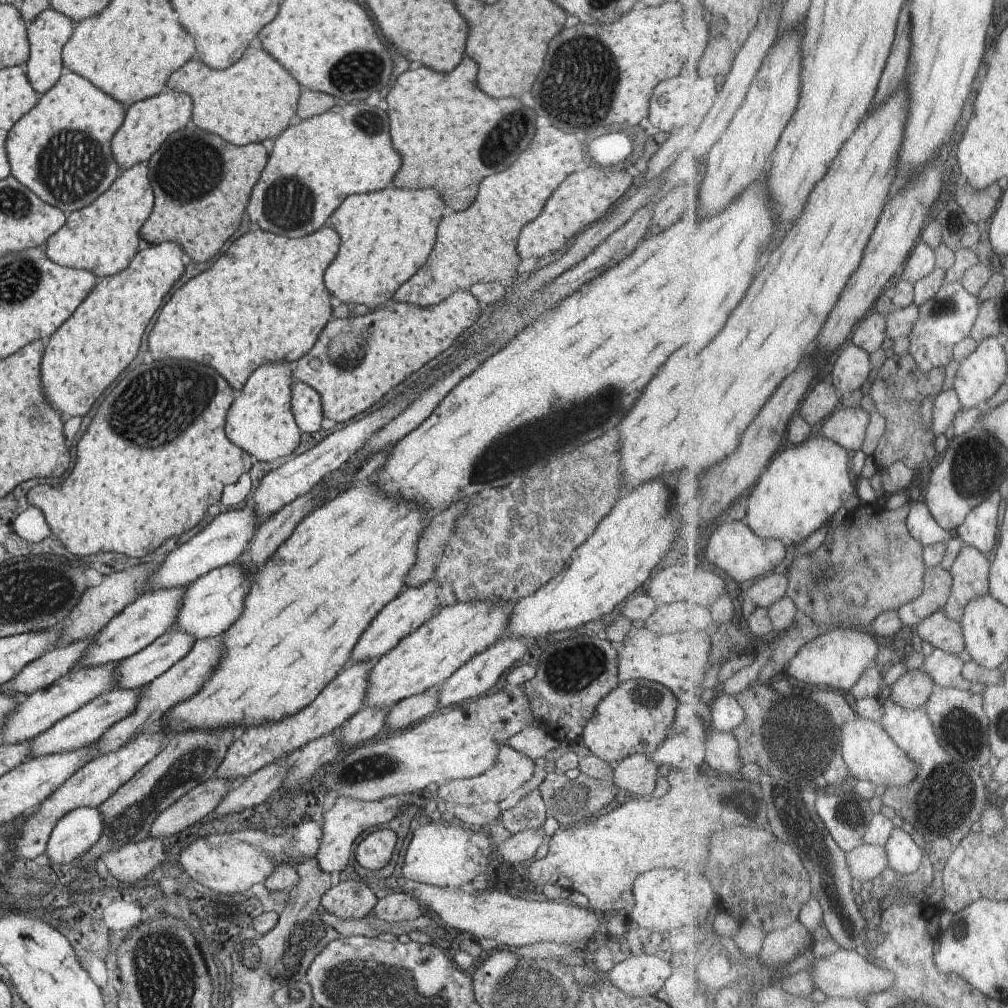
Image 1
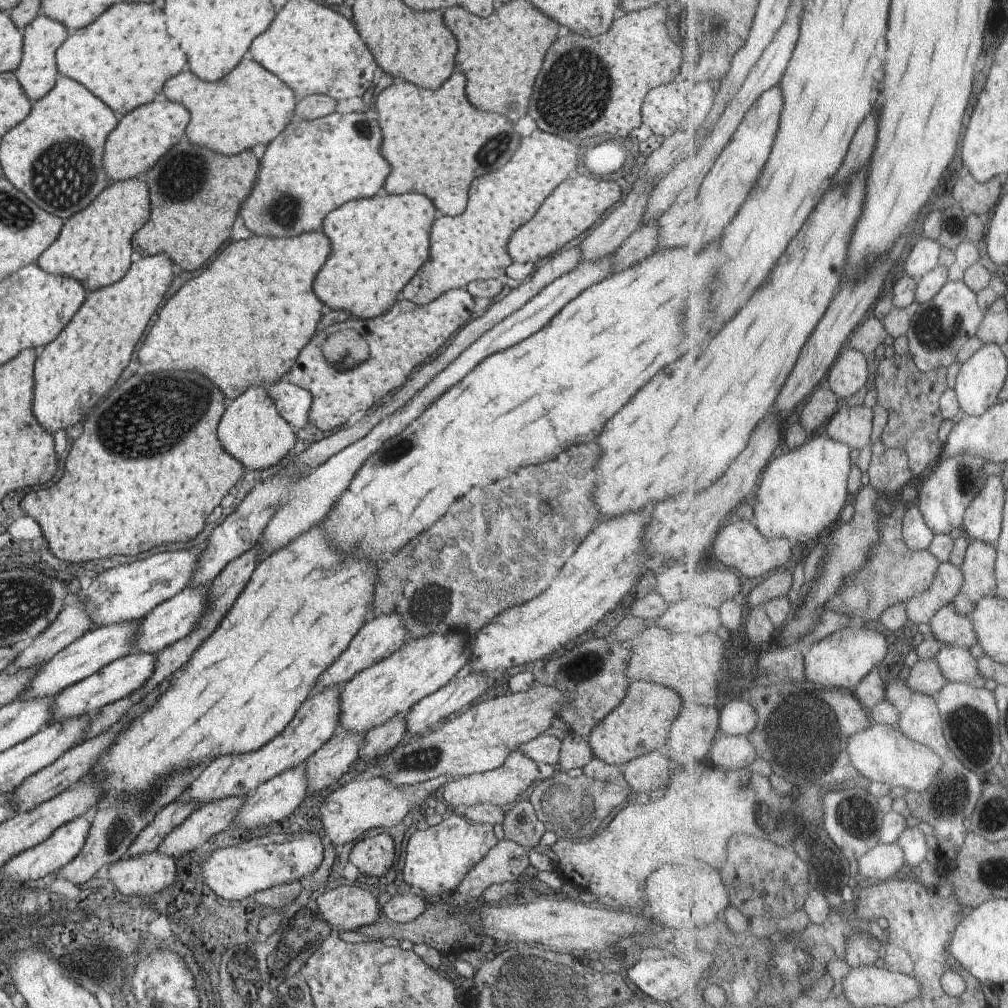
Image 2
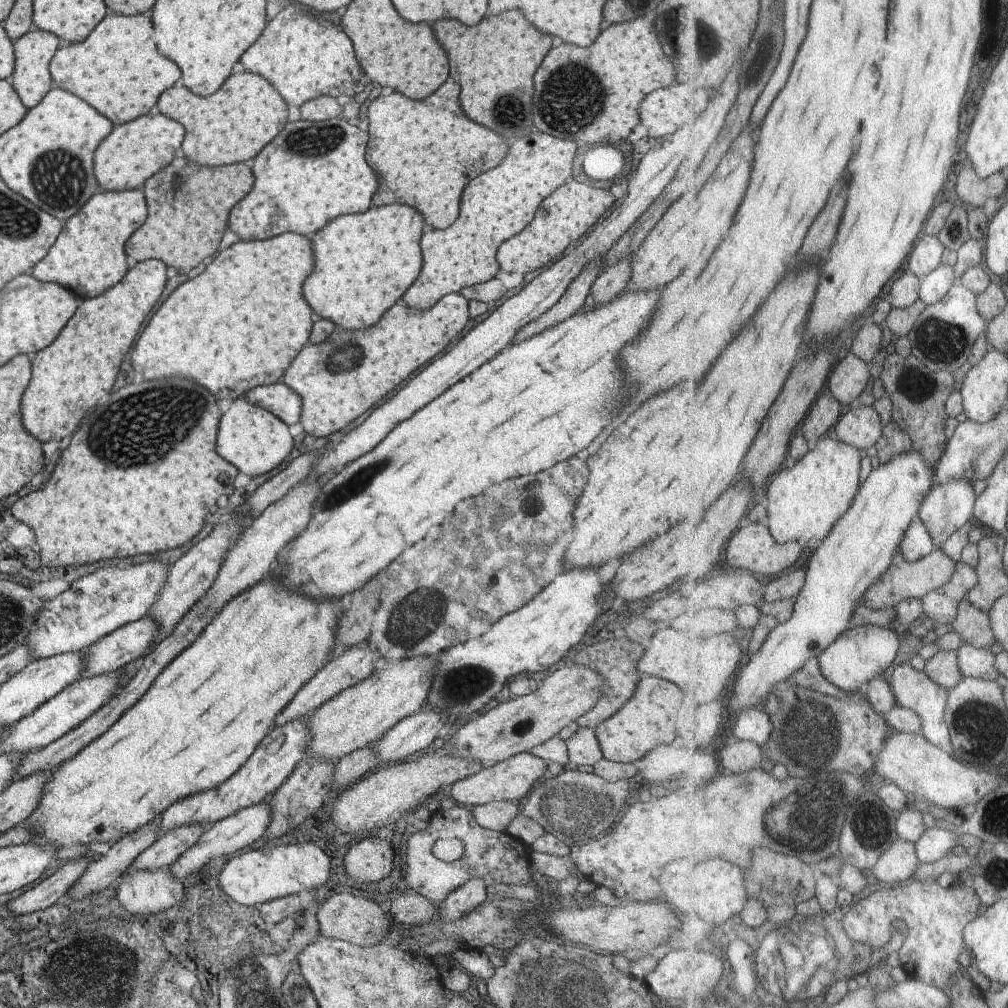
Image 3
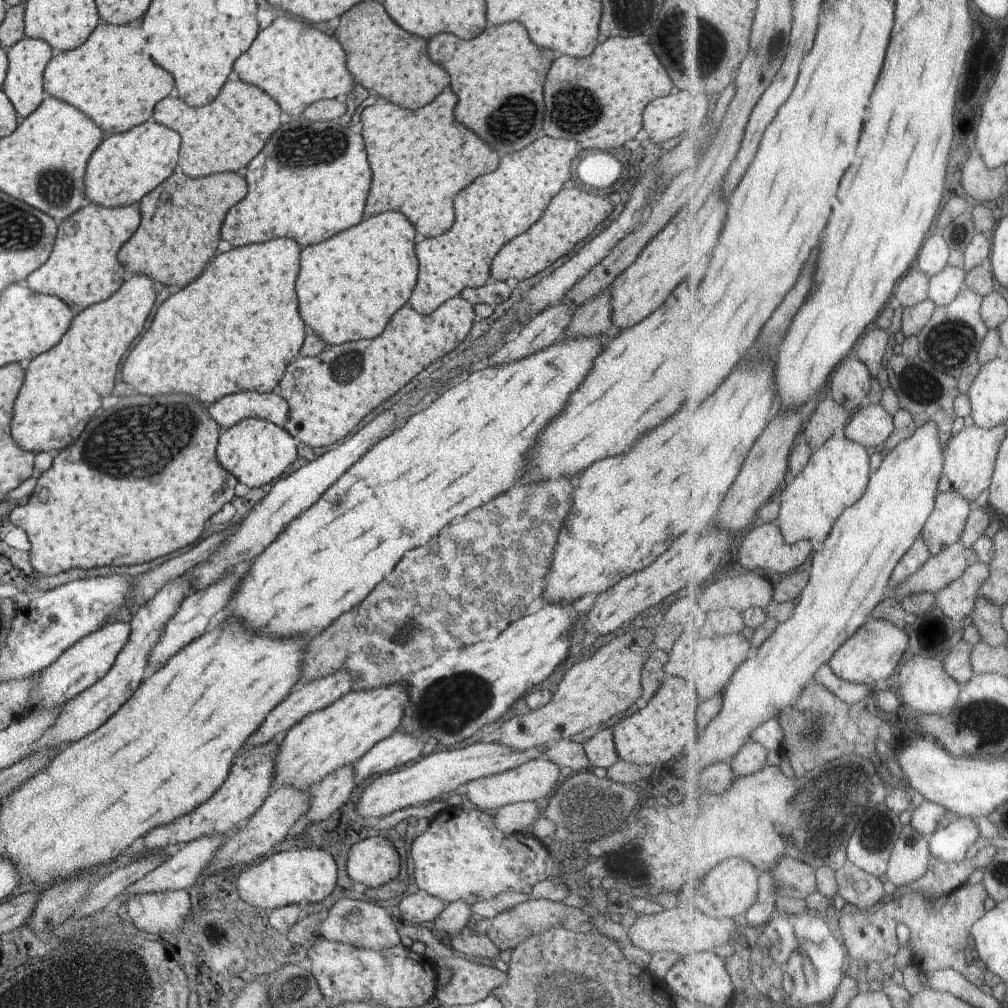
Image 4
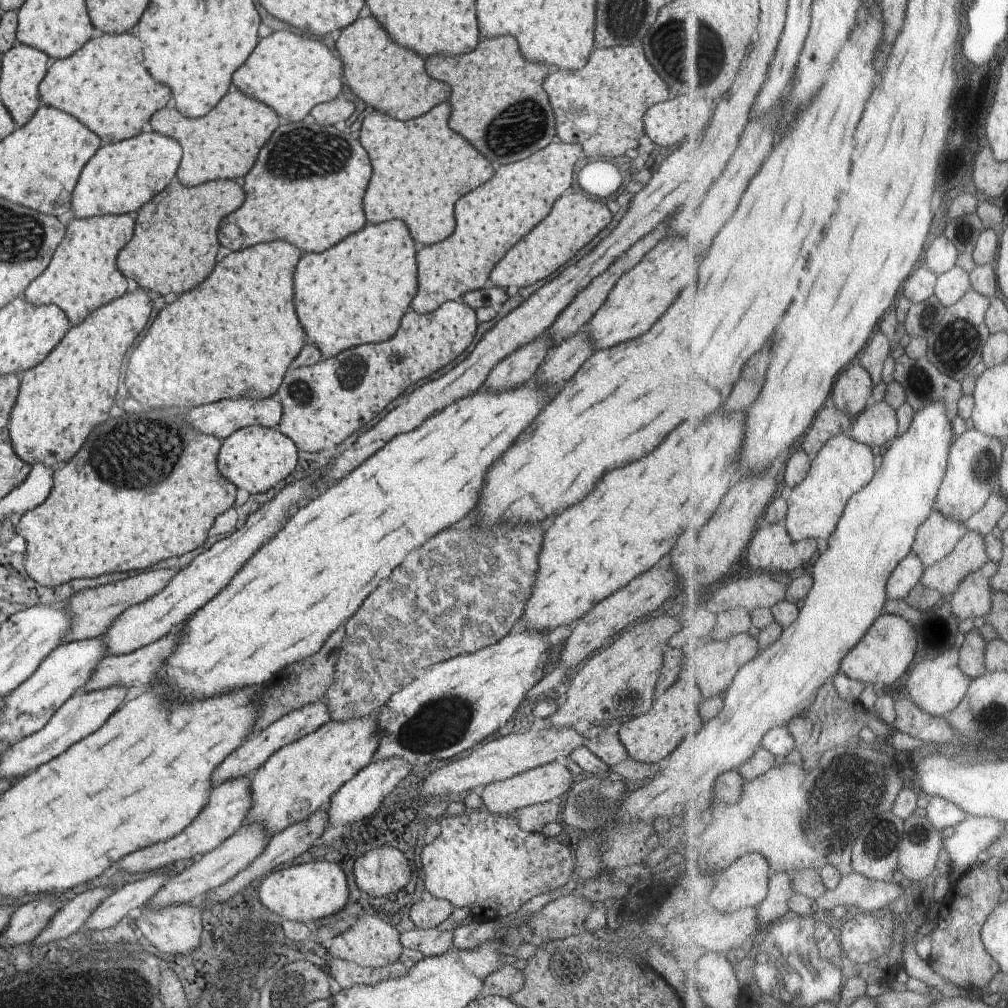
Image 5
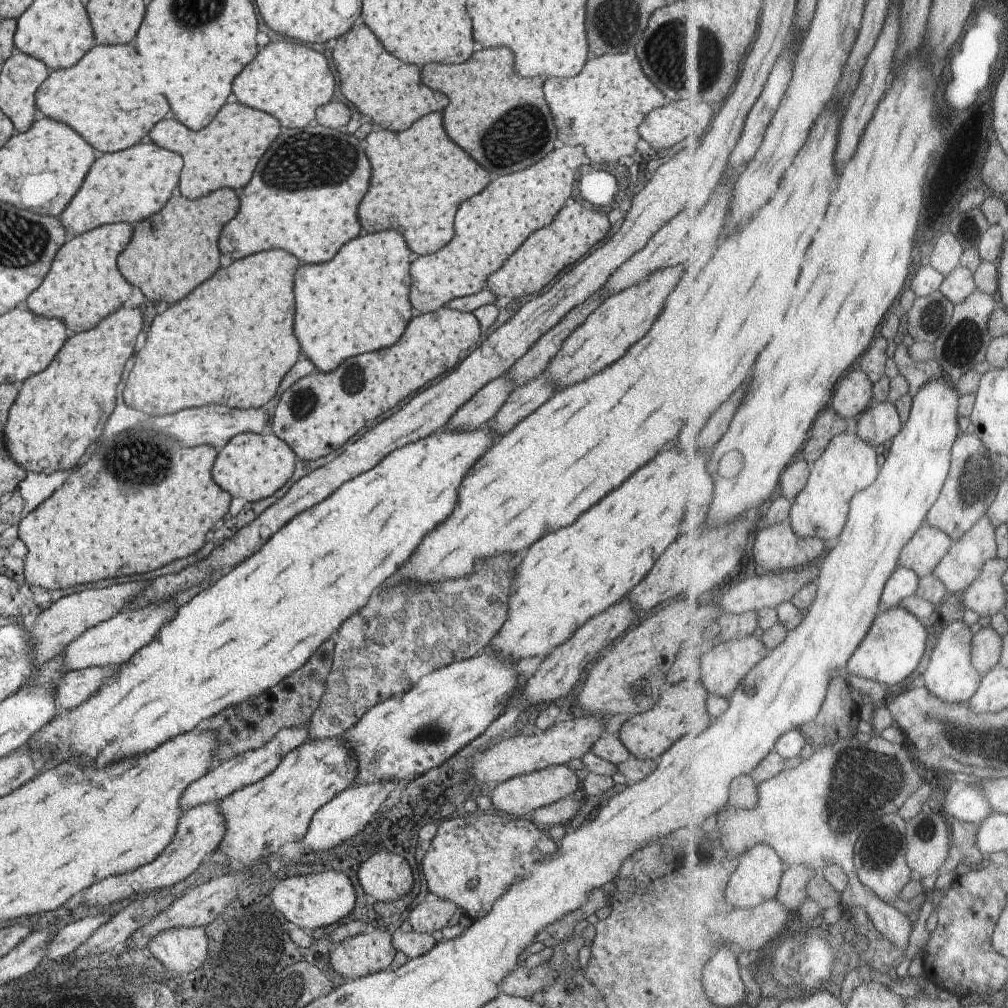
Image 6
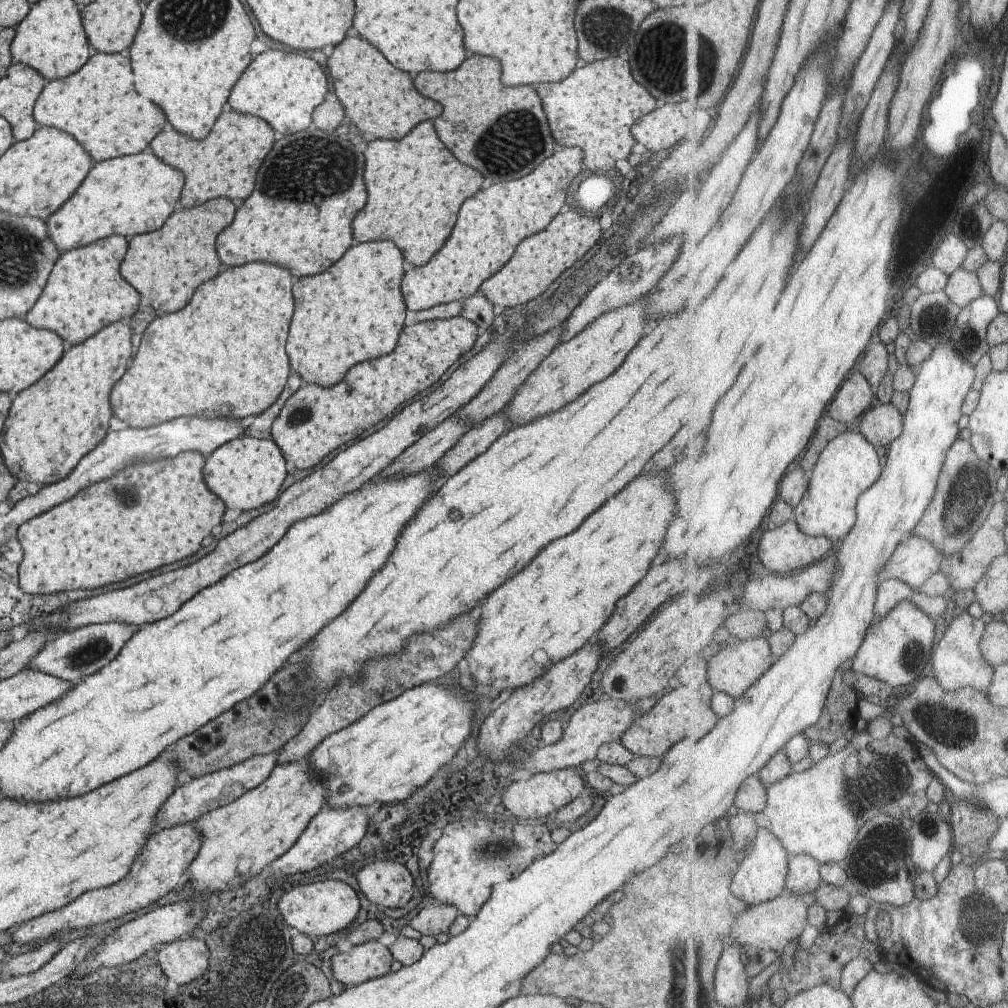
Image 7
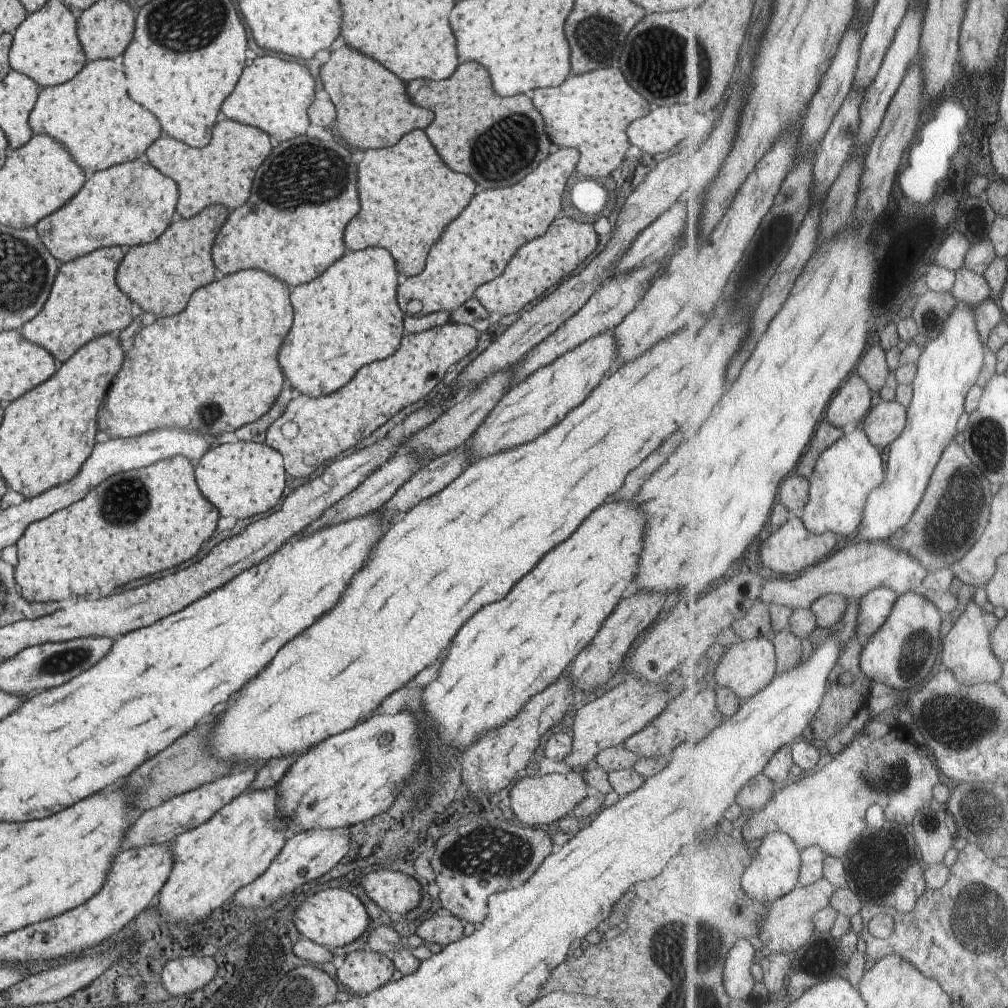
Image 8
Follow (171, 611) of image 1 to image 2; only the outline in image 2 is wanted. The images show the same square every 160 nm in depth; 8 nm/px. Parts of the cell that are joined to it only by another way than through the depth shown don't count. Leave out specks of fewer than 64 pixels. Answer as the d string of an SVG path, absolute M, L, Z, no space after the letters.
M140 620L85 631L77 640L56 652L49 660L39 664L38 672L35 671L26 687L18 694L17 700L54 697L60 690L79 682L91 673L97 672L103 665L129 654L132 634Z

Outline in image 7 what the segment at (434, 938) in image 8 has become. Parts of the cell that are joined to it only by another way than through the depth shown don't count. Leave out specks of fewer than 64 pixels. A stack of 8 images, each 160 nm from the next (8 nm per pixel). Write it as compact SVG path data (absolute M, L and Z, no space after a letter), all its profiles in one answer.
M431 905L417 912L417 916L411 918L408 925L422 936L435 937L437 934L447 933L458 915L458 911L452 905Z

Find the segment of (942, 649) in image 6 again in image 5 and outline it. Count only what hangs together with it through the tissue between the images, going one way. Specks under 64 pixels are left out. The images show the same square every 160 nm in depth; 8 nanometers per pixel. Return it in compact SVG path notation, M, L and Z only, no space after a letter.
M952 646L934 659L925 659L913 668L906 682L905 693L934 715L948 716L966 698L973 684L974 678L969 676L960 663L962 650L959 646Z

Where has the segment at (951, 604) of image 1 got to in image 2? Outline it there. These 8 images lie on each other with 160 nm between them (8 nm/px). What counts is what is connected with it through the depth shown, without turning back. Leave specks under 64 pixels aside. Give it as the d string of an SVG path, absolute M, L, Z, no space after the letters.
M973 539L962 566L966 583L955 600L960 613L971 616L983 599L1000 594L996 575L997 563L996 545Z

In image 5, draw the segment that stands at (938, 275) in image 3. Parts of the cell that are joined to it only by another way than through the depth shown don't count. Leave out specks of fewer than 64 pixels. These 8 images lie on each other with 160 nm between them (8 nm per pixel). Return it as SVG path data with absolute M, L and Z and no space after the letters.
M955 267L940 275L936 295L949 307L959 302L974 286L971 273L963 267Z

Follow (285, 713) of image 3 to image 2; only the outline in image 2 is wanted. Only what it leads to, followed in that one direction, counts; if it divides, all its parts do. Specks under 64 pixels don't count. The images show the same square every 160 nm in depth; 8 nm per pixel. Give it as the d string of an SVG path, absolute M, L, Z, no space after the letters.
M394 611L388 615L382 614L369 620L369 622L365 623L365 626L361 626L359 632L355 634L353 640L347 645L347 648L340 652L339 656L335 657L335 660L332 660L331 664L328 664L327 668L323 669L323 672L319 673L317 680L314 682L312 692L343 686L344 682L347 682L354 674L360 673L397 651L405 642L405 638L406 632L399 622L399 616Z

